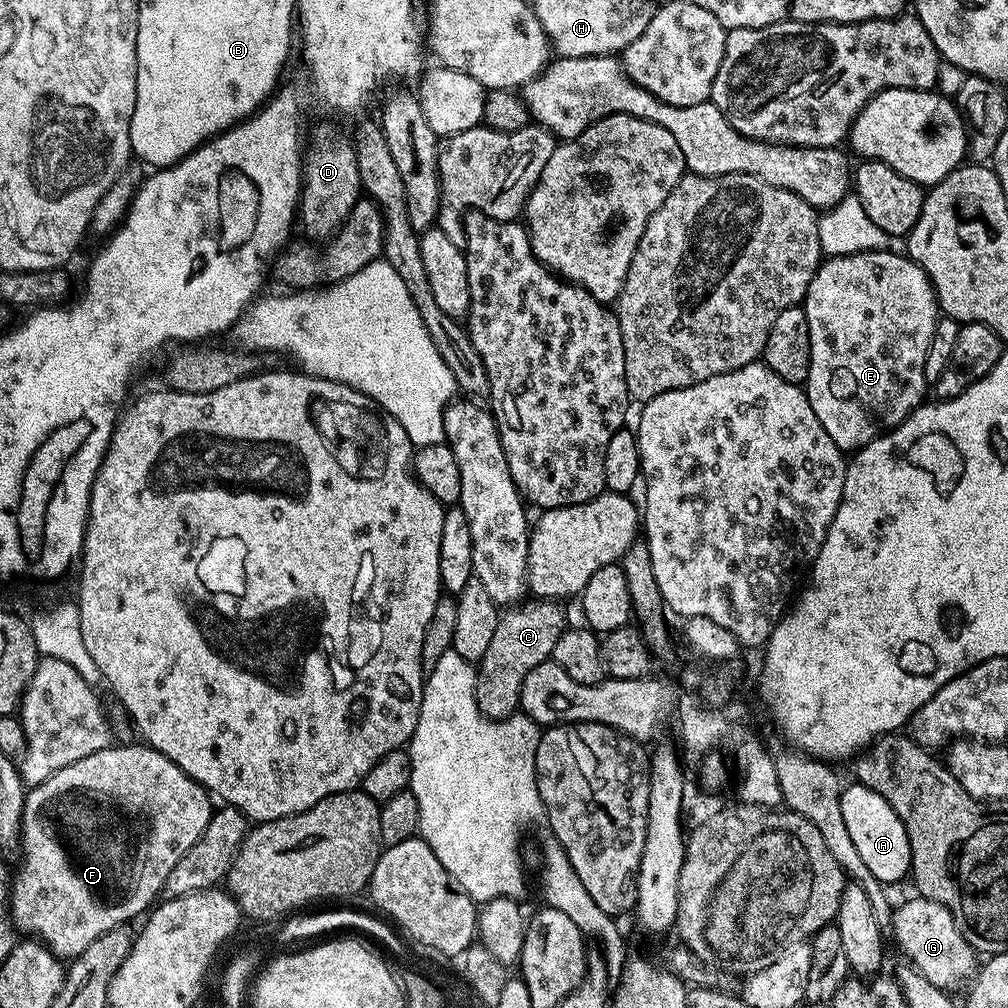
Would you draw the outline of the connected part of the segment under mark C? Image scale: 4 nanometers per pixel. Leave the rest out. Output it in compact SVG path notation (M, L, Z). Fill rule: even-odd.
M528 598L501 615L494 638L490 638L490 646L476 668L478 710L489 720L505 720L519 709L526 674L551 657L554 642L564 633L566 621L560 608L555 600Z

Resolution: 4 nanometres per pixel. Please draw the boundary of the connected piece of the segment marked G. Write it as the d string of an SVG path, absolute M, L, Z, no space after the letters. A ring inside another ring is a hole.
M919 894L913 897L913 900L906 901L901 908L899 905L892 913L891 927L896 928L896 944L904 951L903 959L926 974L934 986L945 990L963 989L978 971L976 949L970 946L970 942L966 942L946 906Z

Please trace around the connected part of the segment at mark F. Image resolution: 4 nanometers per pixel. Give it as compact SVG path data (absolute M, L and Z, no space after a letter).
M143 742L135 743L117 743L73 762L58 774L50 774L46 782L29 787L24 797L20 823L24 857L10 884L12 920L25 937L38 938L65 962L75 960L106 930L128 924L135 916L143 917L157 903L170 870L202 838L214 811L207 788L170 762L166 754Z

